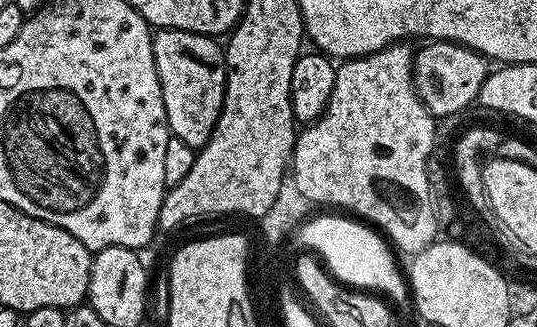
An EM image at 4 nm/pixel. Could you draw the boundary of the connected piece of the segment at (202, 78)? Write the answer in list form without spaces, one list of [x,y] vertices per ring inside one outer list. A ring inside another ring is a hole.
[[[162,29],[154,35],[156,73],[164,93],[170,134],[184,145],[200,149],[209,141],[222,112],[226,92],[226,52],[217,38]]]

